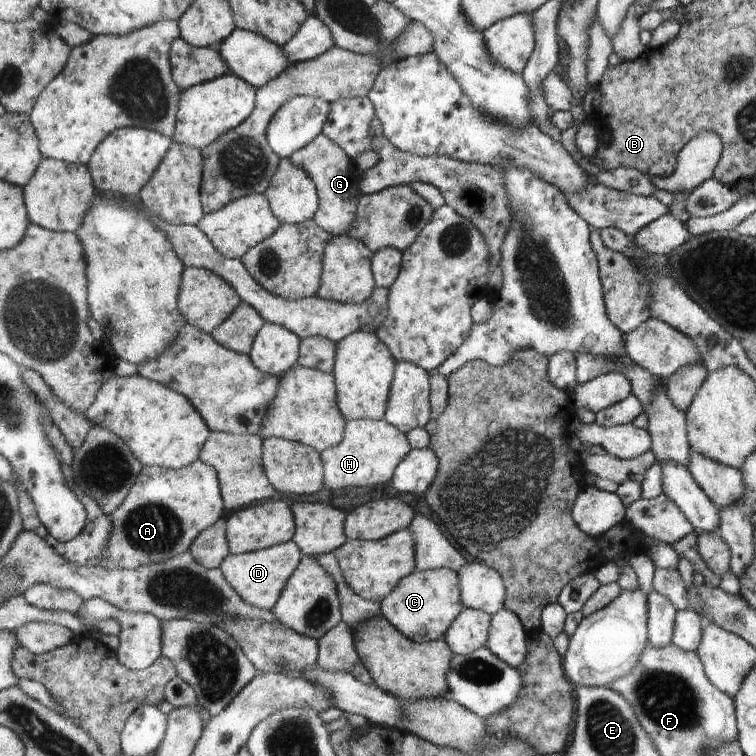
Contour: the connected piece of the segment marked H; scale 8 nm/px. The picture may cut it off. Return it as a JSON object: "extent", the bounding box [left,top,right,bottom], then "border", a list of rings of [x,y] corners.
{"extent":[323,420,412,490],"border":[[[348,420],[344,439],[336,447],[323,451],[324,484],[337,490],[347,486],[377,486],[393,480],[399,463],[412,451],[408,436],[387,421]]]}

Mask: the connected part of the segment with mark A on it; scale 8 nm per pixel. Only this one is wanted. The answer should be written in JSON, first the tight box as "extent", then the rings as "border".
{"extent":[102,461,225,570],"border":[[[204,461],[179,470],[144,467],[128,499],[110,516],[112,532],[102,566],[131,570],[186,553],[193,541],[223,516],[225,507],[216,468]]]}

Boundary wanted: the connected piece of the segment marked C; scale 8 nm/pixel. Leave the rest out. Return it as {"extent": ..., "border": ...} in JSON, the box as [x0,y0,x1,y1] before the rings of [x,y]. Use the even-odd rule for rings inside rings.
{"extent":[381,569,466,643],"border":[[[453,569],[415,571],[405,577],[396,590],[381,602],[382,614],[387,617],[405,636],[424,643],[438,641],[451,628],[454,620],[466,606],[460,591],[460,578]]]}

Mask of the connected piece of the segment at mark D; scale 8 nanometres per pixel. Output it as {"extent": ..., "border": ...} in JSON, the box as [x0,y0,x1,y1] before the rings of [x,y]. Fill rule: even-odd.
{"extent":[220,541,304,611],"border":[[[289,541],[285,544],[275,545],[252,553],[230,554],[221,563],[220,569],[224,572],[229,584],[247,604],[272,611],[279,602],[288,580],[292,578],[294,572],[299,568],[304,555],[299,546],[295,544],[295,541]]]}

